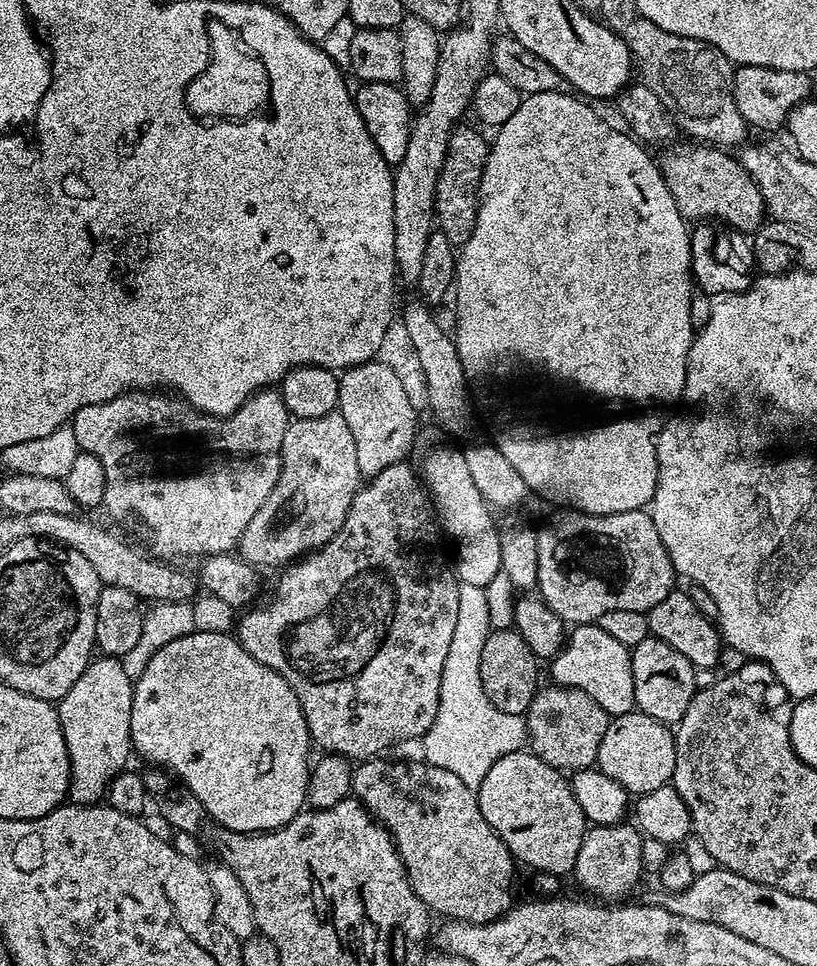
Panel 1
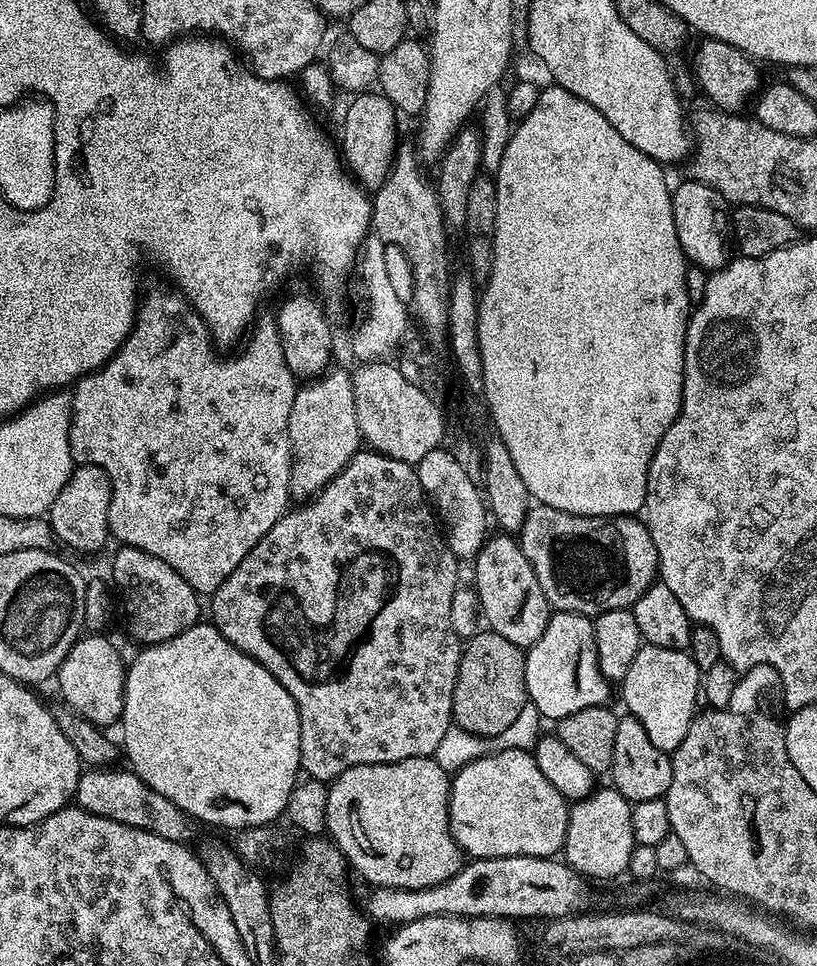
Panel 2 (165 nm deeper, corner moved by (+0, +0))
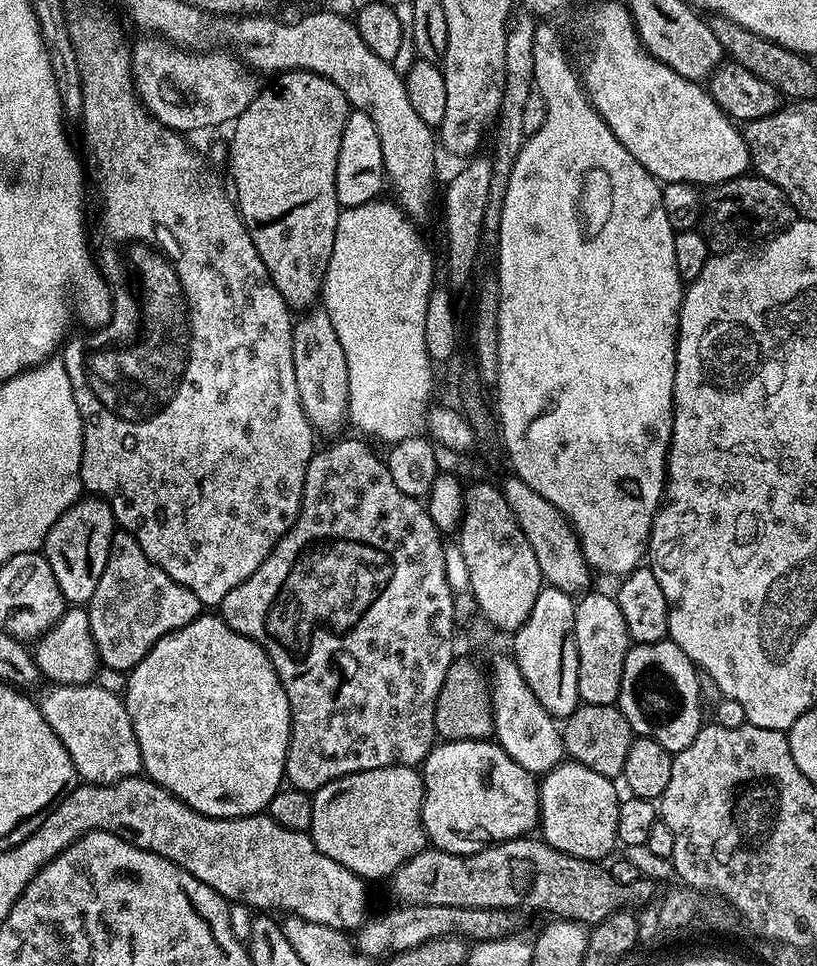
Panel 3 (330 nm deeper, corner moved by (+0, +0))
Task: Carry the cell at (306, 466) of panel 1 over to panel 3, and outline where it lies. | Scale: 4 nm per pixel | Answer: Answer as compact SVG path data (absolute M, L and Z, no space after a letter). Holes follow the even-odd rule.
M316 306L305 311L304 316L292 326L292 353L294 354L294 378L298 382L298 398L302 402L302 410L313 429L328 438L336 438L346 428L348 419L348 371L346 370L346 354L342 350L342 342L338 342L338 334L334 334L334 322L330 322L330 314L323 307Z

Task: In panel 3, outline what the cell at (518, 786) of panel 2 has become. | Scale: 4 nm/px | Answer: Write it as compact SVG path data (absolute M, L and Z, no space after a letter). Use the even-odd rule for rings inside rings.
M491 739L487 740L449 740L440 742L432 749L432 753L424 759L422 765L422 775L424 778L424 801L422 802L422 810L420 811L420 820L424 824L424 834L427 843L433 848L441 848L443 852L450 854L462 854L469 856L475 852L480 852L489 844L499 844L501 840L517 840L520 836L527 836L540 822L540 785L537 777L533 773L528 772L522 766L518 766L518 762L514 762L514 758L510 758L510 754L506 754L506 750L502 750L499 744Z

